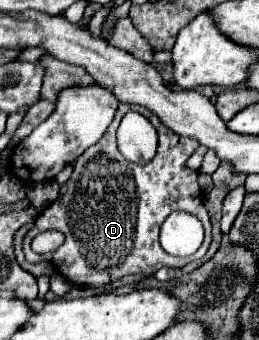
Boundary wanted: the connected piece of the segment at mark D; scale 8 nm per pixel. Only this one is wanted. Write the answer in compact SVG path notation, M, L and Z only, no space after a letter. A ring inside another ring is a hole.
M121 103L117 113L115 113L115 119L113 123L109 125L105 137L89 147L73 165L73 173L69 177L69 181L65 185L61 185L61 193L59 197L41 211L41 215L37 217L33 229L27 231L25 239L23 239L23 253L25 253L25 259L29 263L37 263L37 253L31 251L29 243L31 239L45 231L45 229L59 229L63 235L65 235L65 243L51 255L43 255L43 259L49 259L57 265L59 273L69 279L71 283L75 285L101 285L101 283L109 283L109 281L115 281L119 277L125 277L125 275L153 275L159 267L183 267L191 261L197 261L205 255L209 243L211 243L211 221L209 221L209 215L207 215L207 209L203 207L203 199L201 199L201 187L199 187L199 173L189 169L185 163L187 159L191 157L191 153L199 147L199 141L197 139L191 139L191 137L181 137L177 133L173 133L171 129L167 129L159 119L157 115L153 115L149 109L145 107L133 107L129 103ZM127 111L137 111L141 115L145 115L157 129L159 133L159 147L157 147L157 155L153 157L151 163L147 165L135 165L131 161L127 161L121 151L117 149L117 143L115 143L115 131L123 119L123 115ZM173 211L185 211L185 213L191 213L195 215L203 227L205 227L205 241L203 245L195 251L195 255L189 255L189 257L175 257L175 255L169 255L165 251L161 251L161 245L159 245L159 229L161 229L161 223L173 213Z

